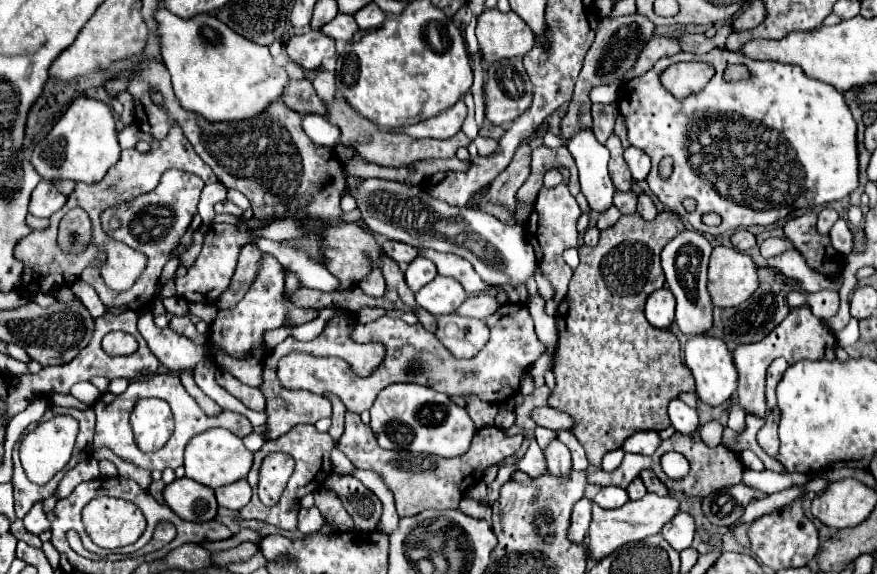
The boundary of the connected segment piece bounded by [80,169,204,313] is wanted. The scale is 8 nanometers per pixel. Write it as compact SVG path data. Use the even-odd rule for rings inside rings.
M170 169L162 175L162 179L154 191L150 191L142 197L136 197L134 201L128 201L126 205L120 205L118 209L106 209L106 213L102 213L102 225L108 235L112 235L114 239L130 245L132 249L144 251L148 255L148 265L146 265L144 273L140 275L140 279L134 283L134 287L130 291L122 291L122 293L114 293L104 285L104 281L96 281L96 267L86 267L82 271L80 279L90 283L96 289L100 301L106 307L116 307L116 309L126 307L130 311L140 313L156 297L156 289L160 283L160 271L172 257L180 255L180 253L176 253L176 249L182 245L182 237L190 229L190 225L198 213L197 207L202 187L204 187L204 181L198 175ZM112 217L118 217L122 221L122 225L118 229L112 229L108 225Z

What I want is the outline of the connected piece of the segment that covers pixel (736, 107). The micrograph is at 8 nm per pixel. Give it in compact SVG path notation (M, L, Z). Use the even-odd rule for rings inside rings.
M714 49L702 57L692 53L676 53L660 59L648 73L626 81L618 91L618 111L626 119L628 141L640 147L652 157L652 169L646 177L652 193L676 215L686 219L696 231L720 235L730 229L742 229L750 225L774 225L786 219L790 211L808 209L814 205L826 205L840 201L858 189L858 143L856 143L856 121L844 101L844 95L832 85L810 79L798 65L784 65L776 61L756 61L744 53L732 53L728 49ZM678 61L704 61L716 69L716 75L704 87L704 91L678 101L666 91L658 75L668 65ZM730 63L744 63L752 71L752 79L728 83L722 79L724 69ZM664 157L674 159L674 171L668 179L658 175L658 165ZM686 197L698 201L694 213L688 213L682 205ZM706 213L718 213L722 223L708 227L702 223Z

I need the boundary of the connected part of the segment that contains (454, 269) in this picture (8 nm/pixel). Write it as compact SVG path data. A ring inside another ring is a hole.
M424 249L420 253L420 257L428 257L436 267L438 267L438 273L444 275L444 277L454 277L456 281L460 281L466 289L466 293L476 293L476 291L482 291L486 289L488 285L480 279L480 275L474 271L474 267L458 257L458 255L452 255L452 253L438 253L434 249Z

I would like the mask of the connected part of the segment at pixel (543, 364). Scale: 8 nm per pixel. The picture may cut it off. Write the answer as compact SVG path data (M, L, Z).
M547 352L543 355L530 367L530 374L533 377L535 387L540 387L545 384L544 375L547 370L547 365L549 361L549 355Z

